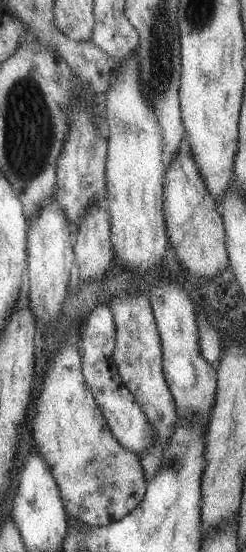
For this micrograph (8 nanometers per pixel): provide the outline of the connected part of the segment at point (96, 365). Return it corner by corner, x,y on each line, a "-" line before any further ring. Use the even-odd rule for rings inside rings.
100,304
93,306
85,319
85,326
79,333
78,345
81,354
81,372
87,388
93,395
95,404
100,408
110,433
123,448
138,455
146,446
153,442
154,432
142,413
138,402
130,390
121,383
113,362
115,344
115,323
111,308

